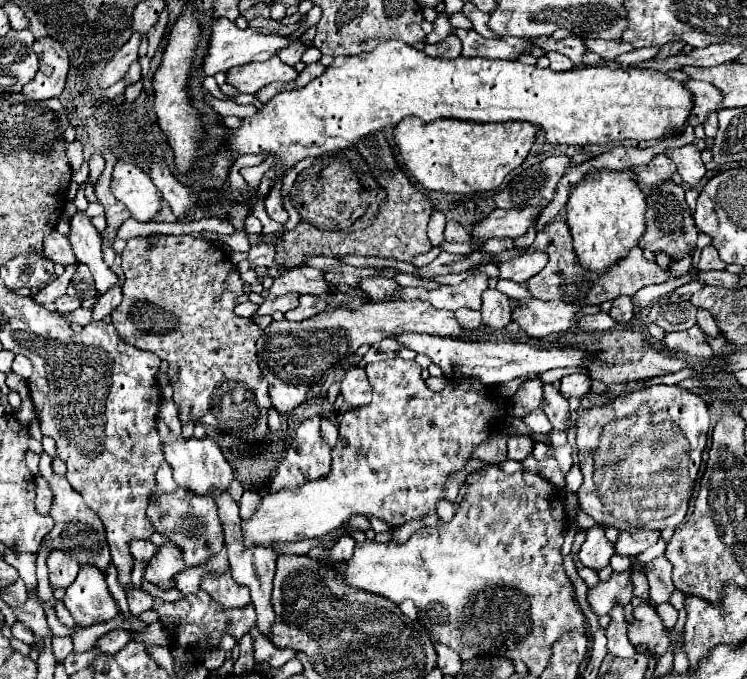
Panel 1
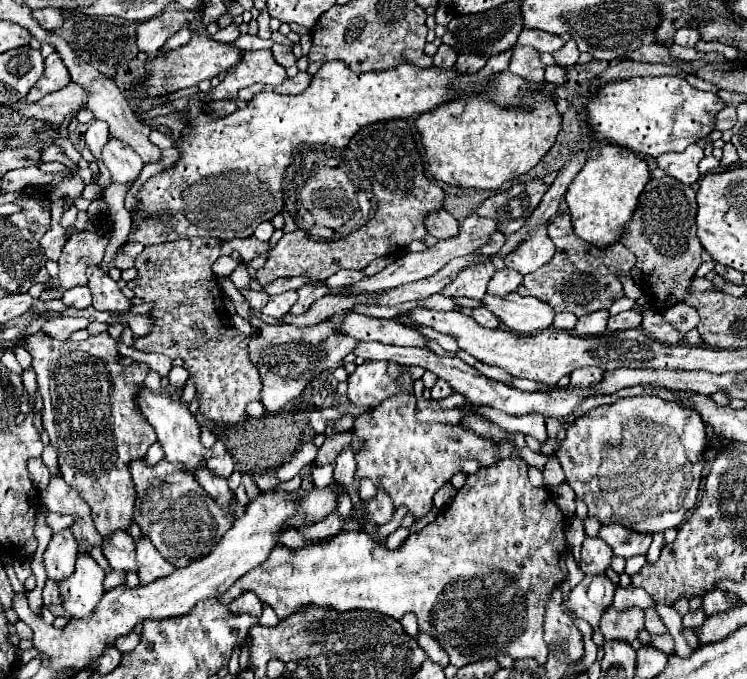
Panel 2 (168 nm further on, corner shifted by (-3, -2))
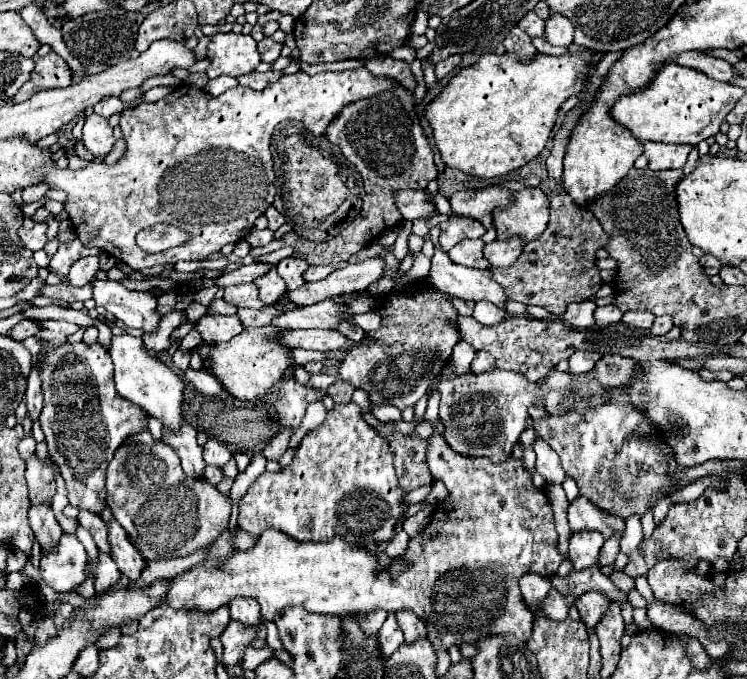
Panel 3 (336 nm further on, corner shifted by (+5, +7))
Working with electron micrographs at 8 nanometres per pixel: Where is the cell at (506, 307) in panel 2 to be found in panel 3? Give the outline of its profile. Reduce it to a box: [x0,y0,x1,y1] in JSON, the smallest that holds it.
[429,228,509,308]

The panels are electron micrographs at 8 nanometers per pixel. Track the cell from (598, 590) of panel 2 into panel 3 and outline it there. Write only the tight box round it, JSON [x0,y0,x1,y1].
[543,588,577,622]

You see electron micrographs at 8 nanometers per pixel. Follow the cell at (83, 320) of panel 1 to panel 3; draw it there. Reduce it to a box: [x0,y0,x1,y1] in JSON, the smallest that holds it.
[11,320,41,342]

